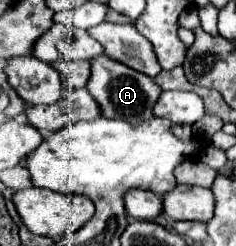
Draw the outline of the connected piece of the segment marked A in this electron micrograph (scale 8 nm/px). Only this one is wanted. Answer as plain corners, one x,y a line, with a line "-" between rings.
100,54
100,58
90,60
90,78
88,78
86,88
92,94
92,98
98,102
100,114
104,118
120,118
124,122
132,122
132,126
134,124
138,126
140,122
154,118
152,108
162,92
160,86
152,78
124,66
122,62
108,58
106,54

